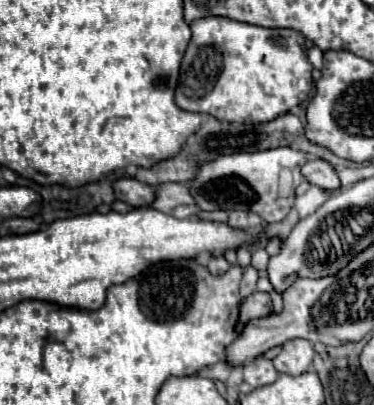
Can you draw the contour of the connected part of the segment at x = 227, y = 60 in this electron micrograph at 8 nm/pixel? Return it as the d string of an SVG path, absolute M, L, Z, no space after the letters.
M222 16L198 18L190 24L192 38L182 60L176 88L176 104L188 112L212 114L218 120L260 124L270 122L304 102L312 88L312 64L308 62L306 40L296 30L274 30L236 22Z

